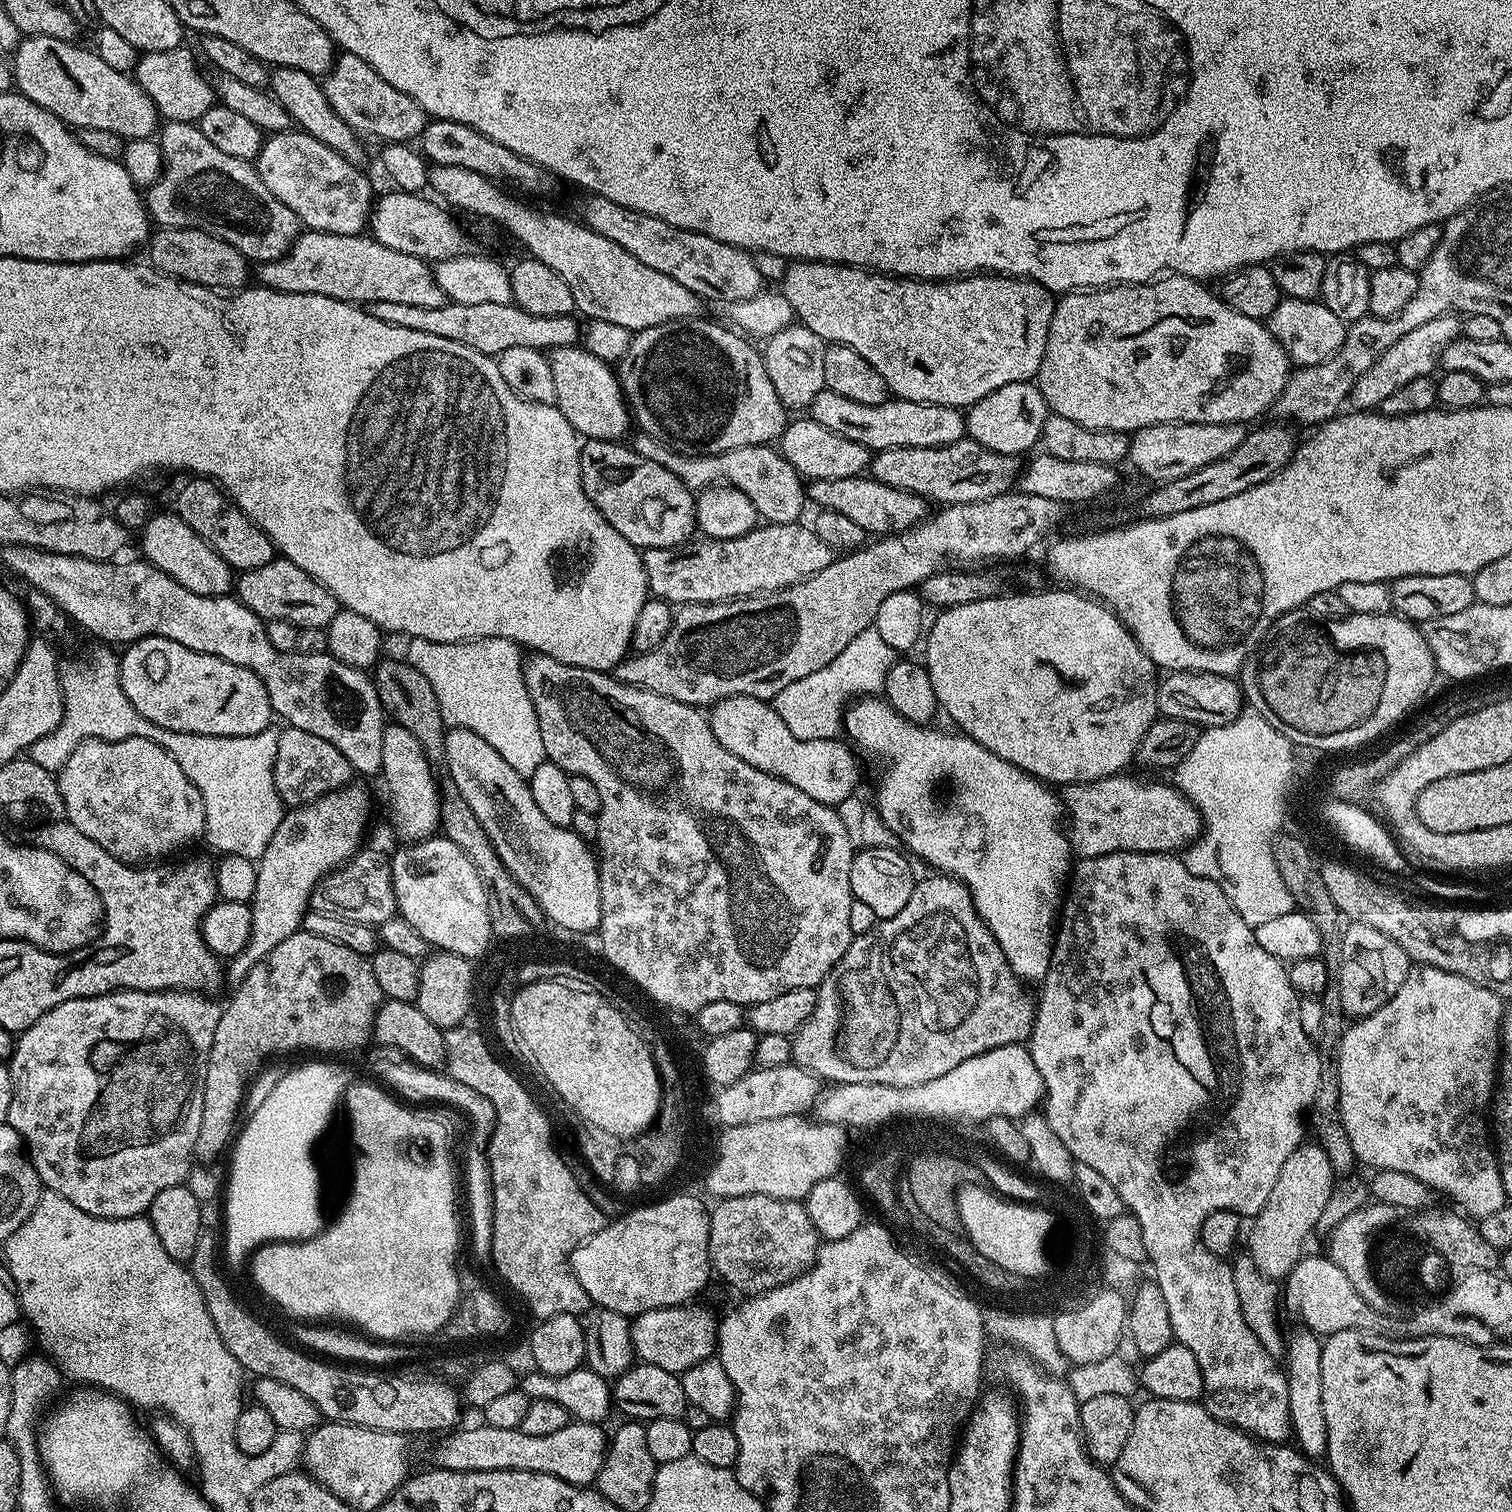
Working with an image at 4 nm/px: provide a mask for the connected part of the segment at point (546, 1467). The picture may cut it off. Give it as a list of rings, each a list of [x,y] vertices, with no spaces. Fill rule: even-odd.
[[[483,1422],[477,1428],[457,1427],[439,1437],[440,1445],[432,1452],[432,1464],[455,1472],[489,1472],[490,1470],[518,1470],[537,1472],[562,1478],[581,1486],[595,1485],[596,1475],[602,1470],[604,1456],[608,1452],[609,1437],[604,1436],[600,1424],[569,1422],[554,1434],[526,1434],[523,1430],[501,1430]]]

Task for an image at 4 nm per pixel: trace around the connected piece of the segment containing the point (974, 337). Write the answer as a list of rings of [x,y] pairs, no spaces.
[[[827,260],[789,263],[782,294],[799,323],[828,344],[845,344],[850,350],[858,350],[886,378],[893,397],[961,410],[971,408],[974,402],[998,390],[998,386],[1035,381],[1046,354],[1046,338],[1056,309],[1056,300],[1047,288],[1014,276],[973,274],[954,280],[918,280],[854,268],[850,264],[829,264]]]

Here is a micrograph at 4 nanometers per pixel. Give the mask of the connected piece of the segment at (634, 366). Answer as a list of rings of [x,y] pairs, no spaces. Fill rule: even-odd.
[[[704,319],[671,320],[633,335],[626,354],[618,362],[618,375],[635,427],[683,456],[717,456],[742,446],[779,441],[790,422],[790,412],[774,390],[763,355],[739,331]]]

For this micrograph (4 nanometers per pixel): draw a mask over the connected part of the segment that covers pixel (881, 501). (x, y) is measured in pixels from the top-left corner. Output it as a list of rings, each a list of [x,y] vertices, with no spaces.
[[[863,475],[813,480],[807,485],[806,496],[811,503],[813,500],[817,504],[817,509],[834,510],[834,514],[842,514],[845,518],[852,519],[857,526],[862,526],[866,534],[875,534],[877,537],[890,536],[894,532],[904,532],[908,528],[913,528],[930,512],[929,501],[923,496],[891,488]]]

